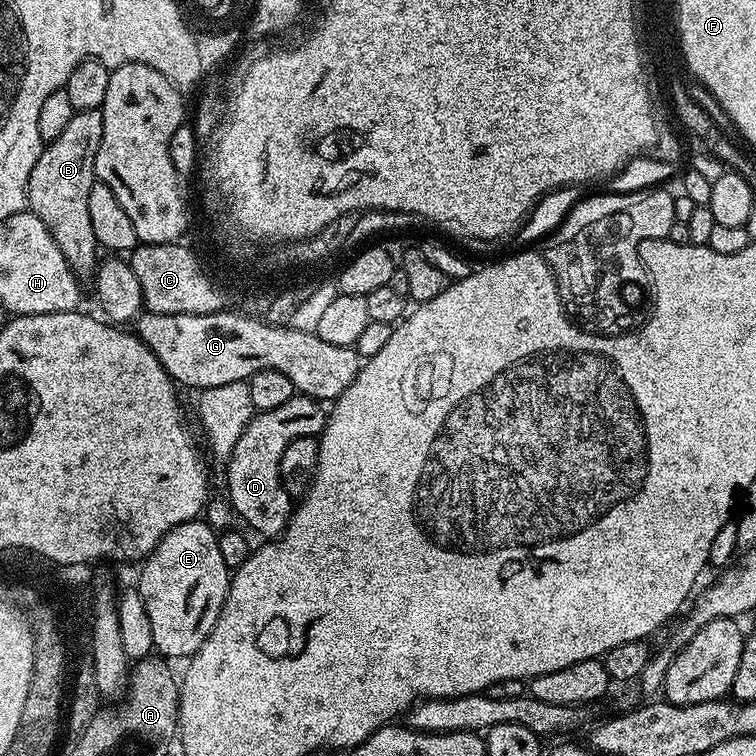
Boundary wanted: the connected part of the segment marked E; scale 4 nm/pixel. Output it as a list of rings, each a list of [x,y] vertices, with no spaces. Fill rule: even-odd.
[[[204,518],[182,522],[139,565],[138,591],[150,617],[153,649],[161,657],[190,658],[214,630],[228,593],[230,569],[218,550],[218,532]]]

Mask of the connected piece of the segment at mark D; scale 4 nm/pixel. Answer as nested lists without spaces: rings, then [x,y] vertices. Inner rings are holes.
[[[294,395],[290,402],[282,402],[275,410],[256,412],[252,421],[242,430],[242,438],[234,445],[234,454],[230,454],[228,471],[228,493],[226,499],[235,515],[245,520],[260,538],[275,538],[284,532],[288,519],[292,517],[293,497],[286,494],[280,477],[280,463],[286,446],[294,438],[307,436],[319,437],[324,430],[326,412],[321,401],[310,396]]]

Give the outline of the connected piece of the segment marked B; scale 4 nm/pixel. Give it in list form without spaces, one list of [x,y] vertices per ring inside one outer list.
[[[100,108],[94,110],[73,111],[66,130],[58,134],[58,138],[47,141],[41,147],[38,162],[34,162],[34,170],[30,170],[28,183],[27,211],[33,212],[44,223],[46,230],[50,230],[50,238],[58,242],[58,250],[70,266],[70,270],[77,278],[91,277],[96,271],[98,263],[98,245],[96,242],[96,222],[94,219],[94,189],[98,183],[96,178],[96,155],[98,146],[102,142],[102,122],[104,114]]]

